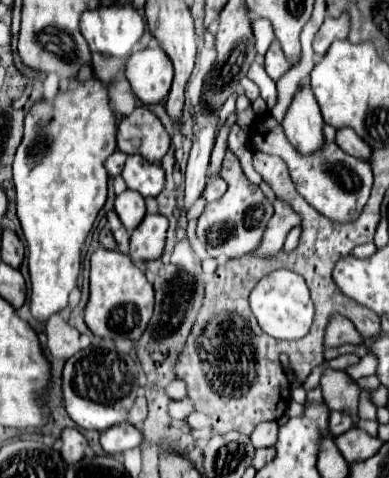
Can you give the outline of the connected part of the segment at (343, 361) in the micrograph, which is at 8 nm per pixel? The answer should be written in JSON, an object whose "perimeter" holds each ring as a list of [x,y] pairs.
{"perimeter":[[[340,355],[328,361],[328,365],[333,369],[345,370],[346,367],[350,367],[350,365],[356,363],[356,361],[358,361],[356,355]]]}

